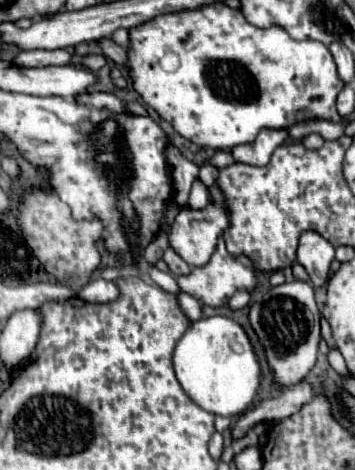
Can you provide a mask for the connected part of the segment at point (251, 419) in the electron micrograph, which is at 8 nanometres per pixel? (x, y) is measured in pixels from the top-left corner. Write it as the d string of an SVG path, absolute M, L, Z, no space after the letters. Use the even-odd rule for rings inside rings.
M302 381L286 391L282 391L278 397L274 399L268 399L268 401L262 401L258 407L254 407L252 411L248 411L244 417L238 419L236 427L232 429L232 437L238 439L242 437L248 429L252 429L256 423L260 421L280 421L280 419L286 419L288 415L294 415L296 411L300 411L300 407L304 403L310 403L314 397L314 391L312 391L312 385Z

